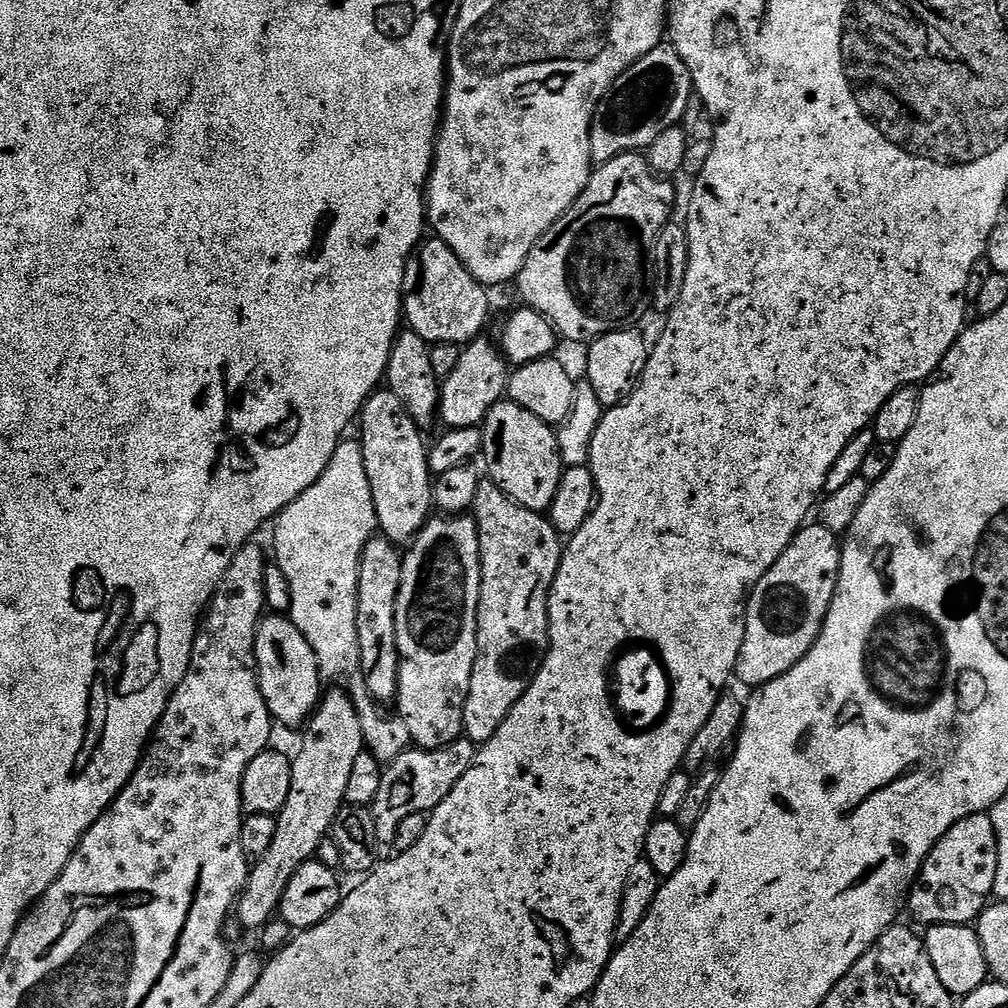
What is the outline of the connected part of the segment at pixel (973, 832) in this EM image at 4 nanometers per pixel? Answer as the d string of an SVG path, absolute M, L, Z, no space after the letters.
M987 814L962 818L938 841L925 858L916 883L907 897L906 908L923 926L933 924L971 925L984 911L996 887L998 842Z

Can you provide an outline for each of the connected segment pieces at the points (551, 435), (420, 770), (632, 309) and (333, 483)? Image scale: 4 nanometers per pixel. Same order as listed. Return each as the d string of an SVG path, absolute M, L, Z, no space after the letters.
M507 398L501 400L489 410L482 425L482 461L488 467L487 479L493 480L518 506L547 513L565 470L556 434L553 425L542 422L542 418L530 414L530 410L522 410L522 406Z
M455 740L449 748L418 748L404 752L384 768L382 786L378 786L378 798L370 806L374 814L374 838L376 839L376 859L383 862L392 859L394 834L398 834L398 825L415 812L431 813L433 808L458 786L458 778L466 774L476 762L478 748L471 740Z
M624 152L618 158L599 165L599 167L593 171L592 177L589 178L586 190L582 190L582 194L579 198L568 207L566 214L562 214L562 218L558 218L558 222L554 222L554 226L550 226L550 230L546 230L546 234L542 234L538 238L538 242L534 242L534 246L522 266L520 275L517 276L514 281L515 287L520 287L520 296L524 299L521 301L523 301L527 307L543 314L563 339L565 336L568 340L591 342L597 340L599 336L606 335L607 332L617 332L623 328L631 328L639 325L639 320L642 319L647 312L651 313L653 311L652 257L656 250L657 236L659 236L660 231L673 219L672 207L676 204L676 188L672 183L673 181L671 179L657 176L656 171L648 164L647 155L641 154L640 152Z
M356 438L348 439L341 439L339 446L334 450L334 458L330 458L330 466L326 466L326 470L322 470L322 478L318 478L318 482L314 482L314 486L310 486L310 490L306 490L306 494L294 498L294 502L290 502L290 506L286 506L274 521L274 527L276 527L276 556L274 556L274 560L275 563L280 565L282 574L286 574L286 578L290 581L290 598L292 599L290 615L292 621L294 626L298 626L298 630L302 630L302 634L306 634L306 642L310 642L310 646L320 663L321 677L325 681L332 680L328 682L340 682L343 676L352 676L355 672L357 675L360 668L360 647L358 646L358 626L356 625L358 570L360 569L360 555L366 546L366 542L377 535L378 532L374 498L370 494L370 478L366 478L366 462L362 458L360 441Z

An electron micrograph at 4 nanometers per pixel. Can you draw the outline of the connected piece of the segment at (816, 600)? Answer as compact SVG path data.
M819 522L812 523L800 529L800 533L780 555L778 562L774 562L774 566L770 566L770 570L766 570L762 579L752 587L746 601L744 641L742 650L738 654L734 676L737 681L740 679L742 683L749 684L749 689L759 689L761 686L769 684L774 678L790 671L814 646L814 642L820 636L822 626L826 622L826 614L830 610L830 602L834 598L838 586L842 544L837 533Z

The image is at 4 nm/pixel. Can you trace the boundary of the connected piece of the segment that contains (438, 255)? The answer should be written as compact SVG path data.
M428 238L418 249L420 256L420 281L416 293L405 295L403 319L414 334L418 334L429 346L433 344L469 344L481 335L488 320L488 292L462 266L458 254L438 238Z

